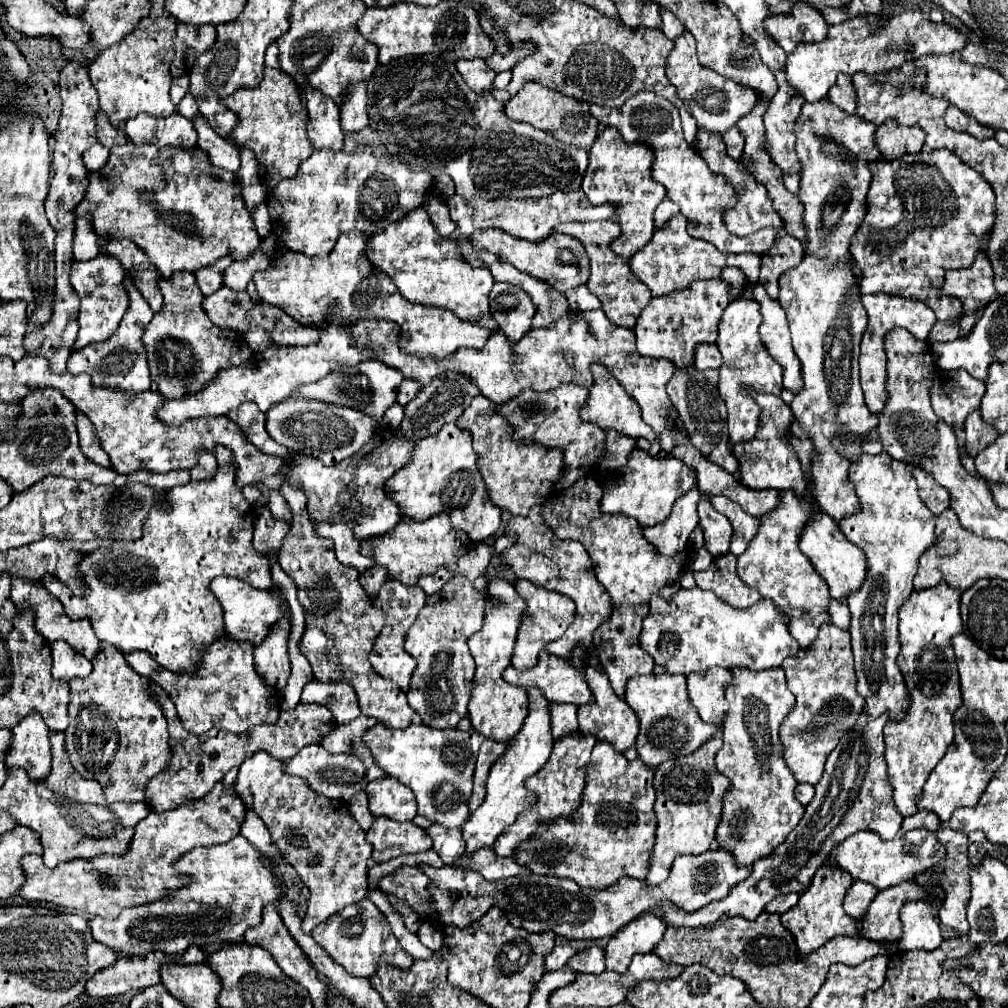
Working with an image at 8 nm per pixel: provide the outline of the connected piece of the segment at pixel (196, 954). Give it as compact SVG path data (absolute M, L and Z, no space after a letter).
M189 948L189 952L185 952L183 956L163 956L161 952L153 952L153 954L147 954L147 956L125 956L121 960L117 960L111 968L105 968L105 970L99 970L85 986L85 992L83 992L83 998L111 998L111 996L121 996L129 990L143 990L143 988L149 988L149 986L155 986L155 984L161 984L161 978L159 978L159 968L163 962L187 962L187 964L197 964L197 962L203 962L203 952L199 948Z

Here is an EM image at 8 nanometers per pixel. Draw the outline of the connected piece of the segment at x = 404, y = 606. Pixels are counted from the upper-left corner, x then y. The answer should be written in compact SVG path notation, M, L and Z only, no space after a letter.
M391 580L391 582L383 584L383 588L381 588L381 592L377 596L377 602L379 602L379 606L383 608L383 614L385 614L385 628L377 636L375 646L373 646L371 654L369 654L369 660L371 660L371 666L373 666L373 670L377 674L381 674L383 678L393 680L403 692L407 692L411 674L413 674L413 670L417 666L413 656L405 652L403 642L405 642L407 630L411 628L411 624L415 622L419 610L425 604L425 598L427 598L427 594L423 592L421 586L403 586L403 584L399 584L399 580Z

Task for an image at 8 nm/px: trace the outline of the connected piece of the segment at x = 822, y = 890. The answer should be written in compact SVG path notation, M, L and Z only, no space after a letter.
M825 864L819 872L815 872L815 880L811 880L811 888L807 888L807 892L801 894L799 904L791 908L787 914L781 914L781 924L793 934L799 948L799 956L805 956L821 948L835 936L857 934L857 920L847 916L843 910L843 898L851 884L853 884L851 876L847 876L845 872L835 872Z

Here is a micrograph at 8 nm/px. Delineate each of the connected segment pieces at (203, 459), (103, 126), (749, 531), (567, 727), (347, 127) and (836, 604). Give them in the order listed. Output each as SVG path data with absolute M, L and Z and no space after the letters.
M203 450L203 452L199 454L197 466L191 470L191 478L193 478L193 480L205 480L205 478L209 478L209 476L215 474L215 468L217 468L215 456Z
M99 110L95 114L95 128L97 128L97 140L107 148L117 146L117 144L125 144L125 140L127 140L125 122L121 122L119 126L113 126L109 116L103 110Z
M713 496L711 504L717 512L723 512L729 518L729 522L733 526L734 536L729 551L738 557L745 552L747 544L755 536L755 532L759 528L759 518L747 516L747 512L743 512L739 508L739 504L731 504L731 500L727 500L725 496Z
M549 702L549 716L551 716L551 732L553 738L561 738L565 734L577 732L577 706L575 704L555 704Z
M355 84L345 90L341 106L341 128L345 134L353 134L369 126L365 104L367 104L367 92L363 84Z
M831 600L829 602L829 616L831 616L831 622L835 626L839 626L841 630L849 630L851 612L849 612L847 602L843 602L843 600Z

